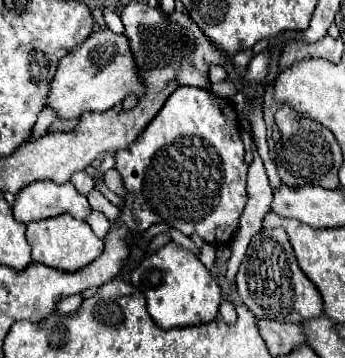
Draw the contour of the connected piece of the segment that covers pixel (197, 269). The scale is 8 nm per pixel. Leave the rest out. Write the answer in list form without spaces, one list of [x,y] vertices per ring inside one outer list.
[[[170,242],[148,258],[144,258],[132,272],[130,284],[136,286],[144,298],[146,308],[160,328],[180,328],[210,322],[218,316],[220,288],[210,270],[186,248]]]

